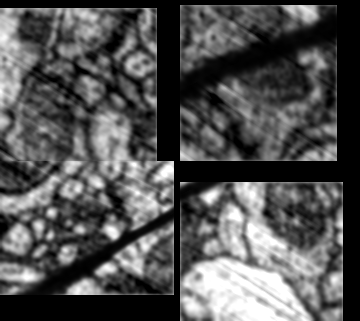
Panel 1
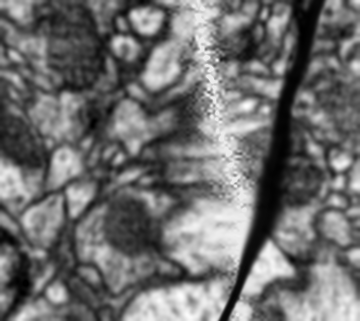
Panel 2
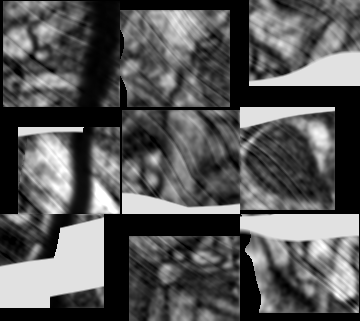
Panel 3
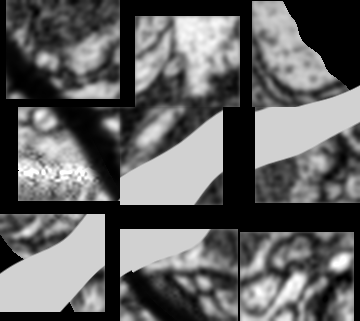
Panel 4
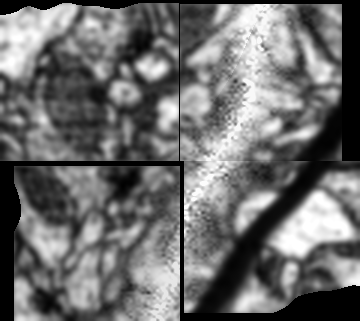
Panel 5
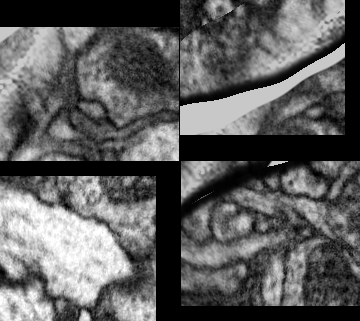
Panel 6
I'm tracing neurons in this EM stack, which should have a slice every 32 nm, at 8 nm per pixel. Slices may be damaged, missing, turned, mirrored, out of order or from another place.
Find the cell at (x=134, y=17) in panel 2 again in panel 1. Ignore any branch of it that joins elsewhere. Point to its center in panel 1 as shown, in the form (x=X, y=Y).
(x=141, y=64)

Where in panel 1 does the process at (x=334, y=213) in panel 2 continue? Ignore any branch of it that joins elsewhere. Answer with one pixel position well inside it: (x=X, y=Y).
(x=338, y=286)

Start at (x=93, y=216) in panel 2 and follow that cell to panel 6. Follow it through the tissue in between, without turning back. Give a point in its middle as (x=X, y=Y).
(x=128, y=71)

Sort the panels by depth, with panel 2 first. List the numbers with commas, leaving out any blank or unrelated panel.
2, 6, 5, 3, 4, 1

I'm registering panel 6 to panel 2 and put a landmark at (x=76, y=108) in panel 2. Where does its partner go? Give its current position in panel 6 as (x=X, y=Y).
(x=207, y=52)

